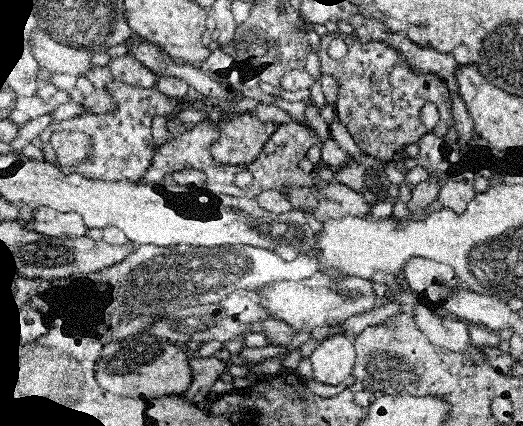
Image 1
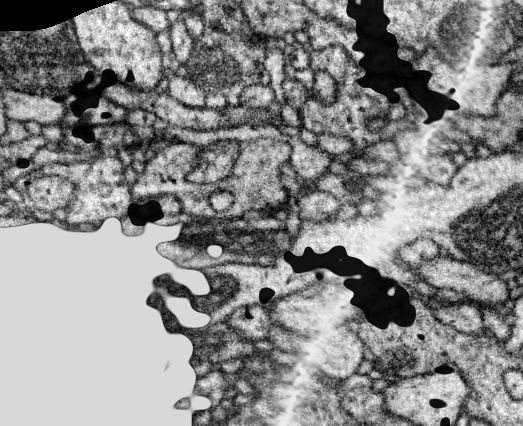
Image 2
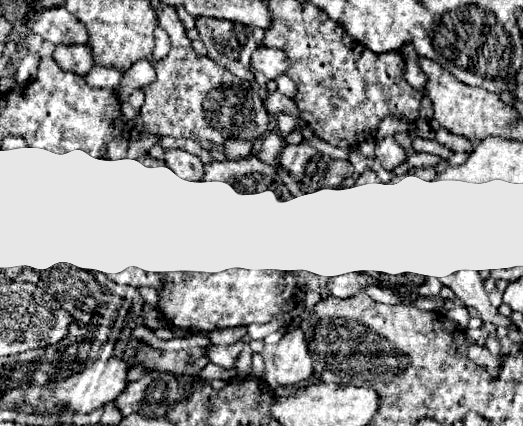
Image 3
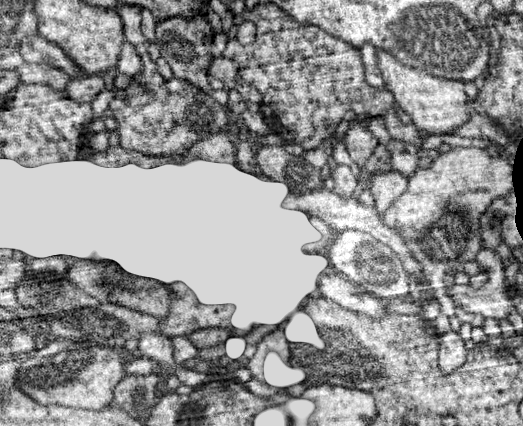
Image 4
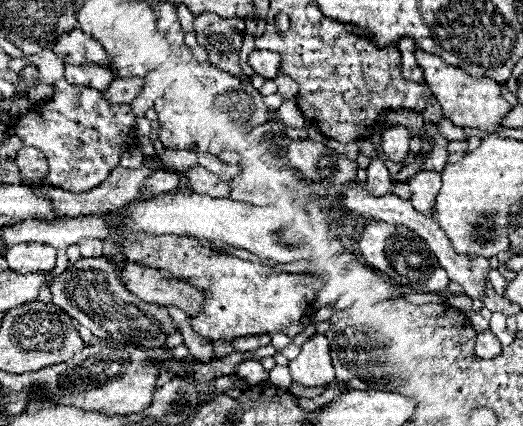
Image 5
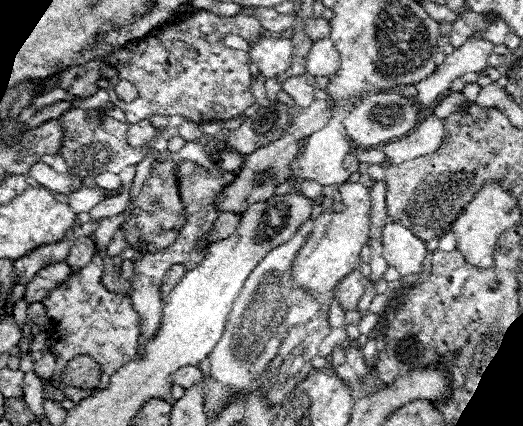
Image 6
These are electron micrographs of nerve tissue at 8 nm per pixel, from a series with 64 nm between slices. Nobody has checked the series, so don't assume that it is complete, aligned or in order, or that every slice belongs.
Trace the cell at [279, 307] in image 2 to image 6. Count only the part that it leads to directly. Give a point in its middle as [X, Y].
[332, 252]

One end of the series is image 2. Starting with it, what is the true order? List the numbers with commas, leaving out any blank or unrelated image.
2, 1, 6, 4, 5, 3

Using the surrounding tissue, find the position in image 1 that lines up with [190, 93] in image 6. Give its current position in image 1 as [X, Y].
[363, 103]

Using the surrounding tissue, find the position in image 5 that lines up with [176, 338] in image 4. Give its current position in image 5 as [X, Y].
[219, 339]

